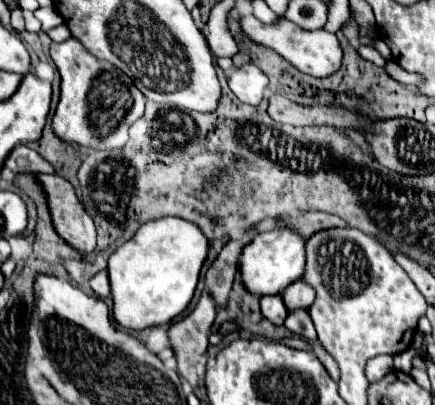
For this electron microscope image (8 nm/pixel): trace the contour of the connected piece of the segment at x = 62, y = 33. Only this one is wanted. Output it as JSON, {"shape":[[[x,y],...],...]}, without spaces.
{"shape":[[[65,24],[47,30],[47,34],[49,34],[49,38],[51,38],[53,42],[65,42],[67,38],[71,38],[71,32],[69,32],[69,28],[67,28]]]}

